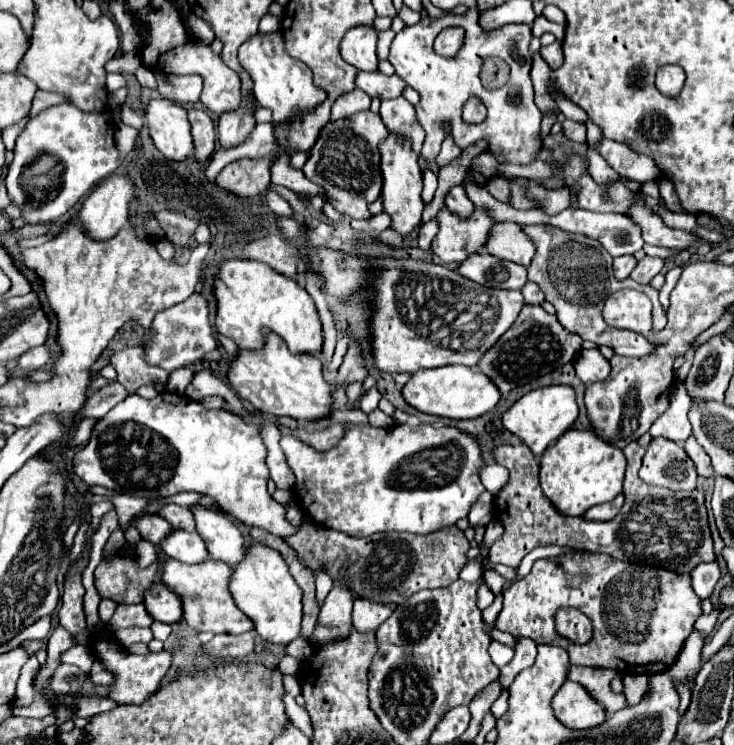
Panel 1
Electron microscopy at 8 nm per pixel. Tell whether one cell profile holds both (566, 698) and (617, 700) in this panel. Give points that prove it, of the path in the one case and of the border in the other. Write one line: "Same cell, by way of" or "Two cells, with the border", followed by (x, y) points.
Two cells, with the border (567, 681), (578, 681), (578, 684), (581, 684), (598, 704), (607, 709)

